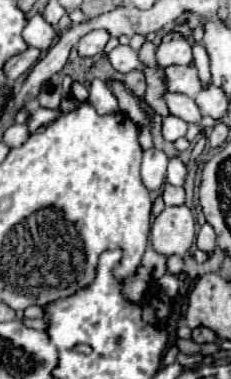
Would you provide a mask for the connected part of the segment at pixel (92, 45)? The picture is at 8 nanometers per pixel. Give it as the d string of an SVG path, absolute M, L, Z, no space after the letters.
M96 29L88 35L84 35L78 43L78 53L82 57L92 57L92 55L102 55L106 43L110 41L110 33L104 33L104 29Z

